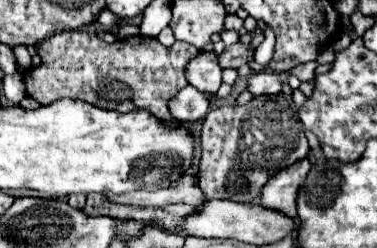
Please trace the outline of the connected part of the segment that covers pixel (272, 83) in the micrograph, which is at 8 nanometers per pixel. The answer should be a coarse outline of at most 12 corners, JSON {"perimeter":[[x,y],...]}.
{"perimeter":[[261,71],[247,79],[251,95],[277,95],[281,75]]}

